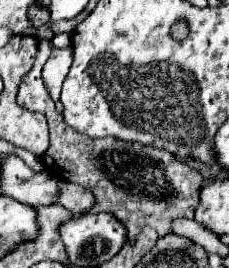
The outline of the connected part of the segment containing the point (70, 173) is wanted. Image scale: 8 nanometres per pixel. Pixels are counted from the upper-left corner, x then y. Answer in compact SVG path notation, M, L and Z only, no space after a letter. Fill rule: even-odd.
M40 41L36 61L32 69L26 73L18 91L18 105L30 111L40 111L48 119L50 147L42 155L44 167L52 171L56 177L70 183L78 183L84 189L92 191L96 197L96 205L90 209L90 213L112 213L128 229L130 239L136 237L144 225L154 227L158 235L166 235L170 233L172 219L194 219L194 209L198 207L198 193L204 181L202 173L168 151L146 147L142 143L124 143L116 137L92 139L70 129L70 125L66 125L62 115L54 109L54 101L50 99L40 77L40 71L48 57L50 43Z

